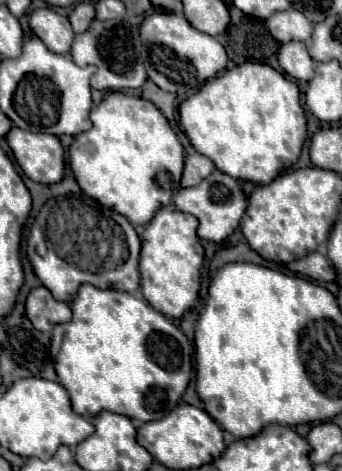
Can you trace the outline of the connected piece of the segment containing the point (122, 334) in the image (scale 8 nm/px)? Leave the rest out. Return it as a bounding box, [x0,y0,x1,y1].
[51,285,191,421]

